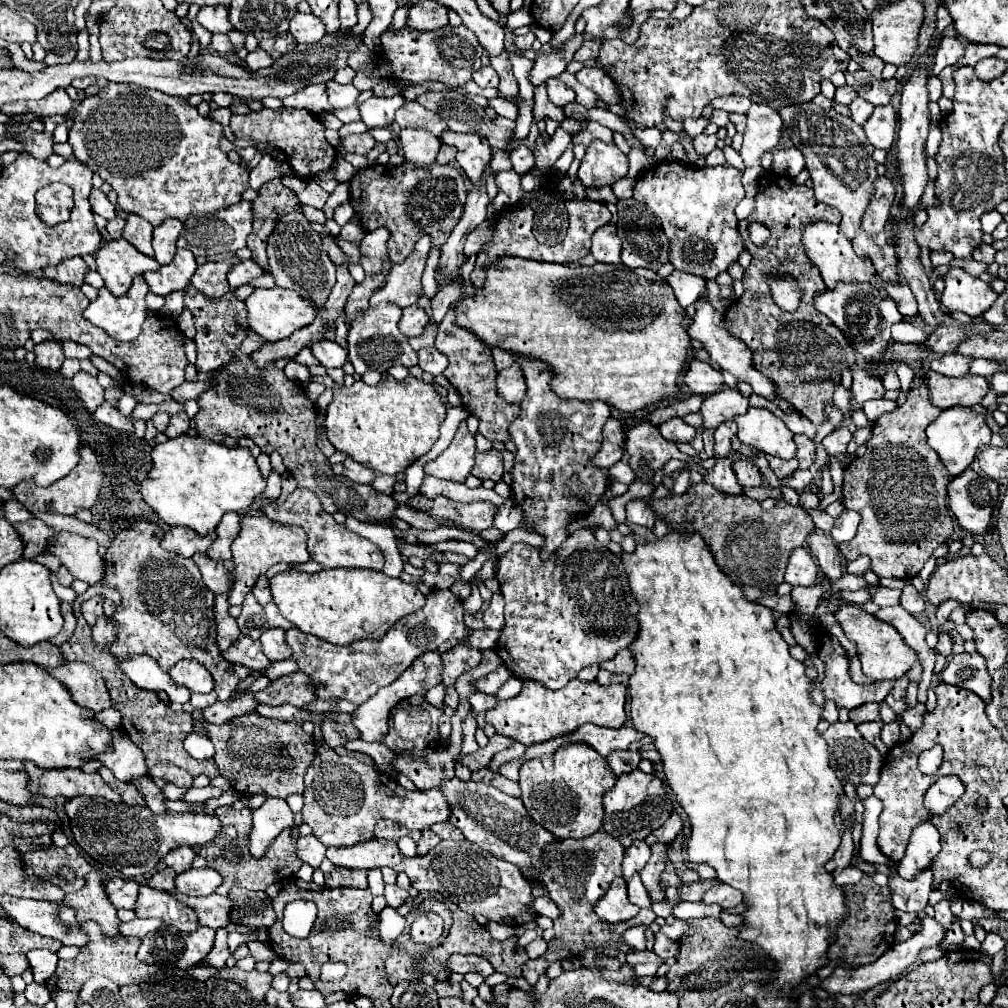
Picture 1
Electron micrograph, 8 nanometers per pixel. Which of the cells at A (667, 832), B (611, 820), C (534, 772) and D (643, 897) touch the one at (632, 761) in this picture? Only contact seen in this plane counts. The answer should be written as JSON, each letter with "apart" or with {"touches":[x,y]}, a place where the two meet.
{"A":"apart","B":{"touches":[627,772]},"C":{"touches":[610,767]},"D":"apart"}

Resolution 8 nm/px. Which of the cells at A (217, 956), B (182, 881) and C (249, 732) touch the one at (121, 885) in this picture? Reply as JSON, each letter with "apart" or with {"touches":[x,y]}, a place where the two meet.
{"A":"apart","B":"apart","C":"apart"}

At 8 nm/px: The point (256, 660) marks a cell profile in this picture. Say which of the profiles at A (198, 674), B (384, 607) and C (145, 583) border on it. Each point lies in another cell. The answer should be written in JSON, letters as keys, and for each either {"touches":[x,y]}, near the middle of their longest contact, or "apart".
{"A":"apart","B":"apart","C":{"touches":[235,664]}}

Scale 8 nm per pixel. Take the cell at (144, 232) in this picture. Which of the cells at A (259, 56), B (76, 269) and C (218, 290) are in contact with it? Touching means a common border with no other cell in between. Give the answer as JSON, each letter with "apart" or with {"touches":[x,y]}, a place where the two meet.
{"A":"apart","B":"apart","C":"apart"}

